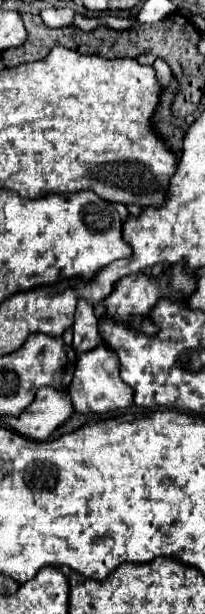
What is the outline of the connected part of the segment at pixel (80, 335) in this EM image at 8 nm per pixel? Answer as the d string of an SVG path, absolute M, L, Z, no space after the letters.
M79 300L77 310L75 310L75 322L72 325L72 347L77 354L89 352L101 342L101 334L97 326L99 326L99 320L93 312L93 306L87 300Z

